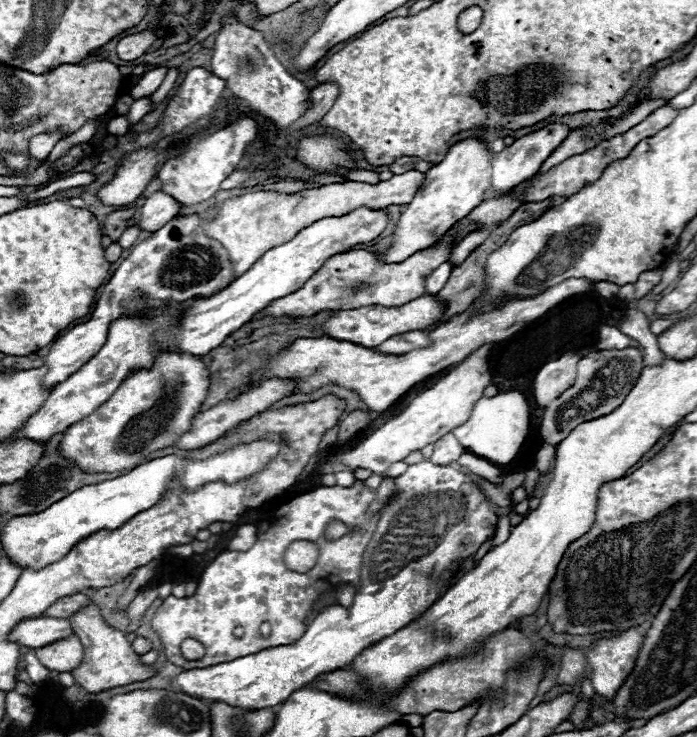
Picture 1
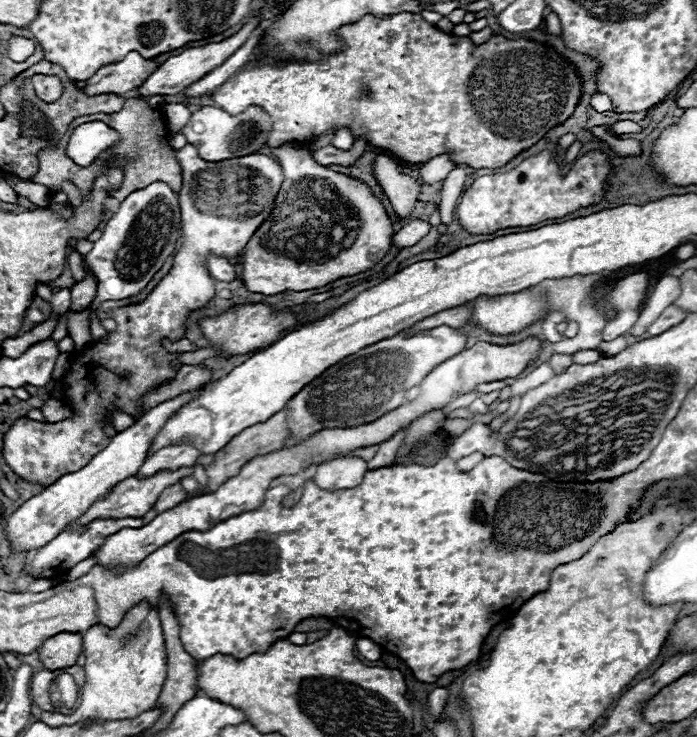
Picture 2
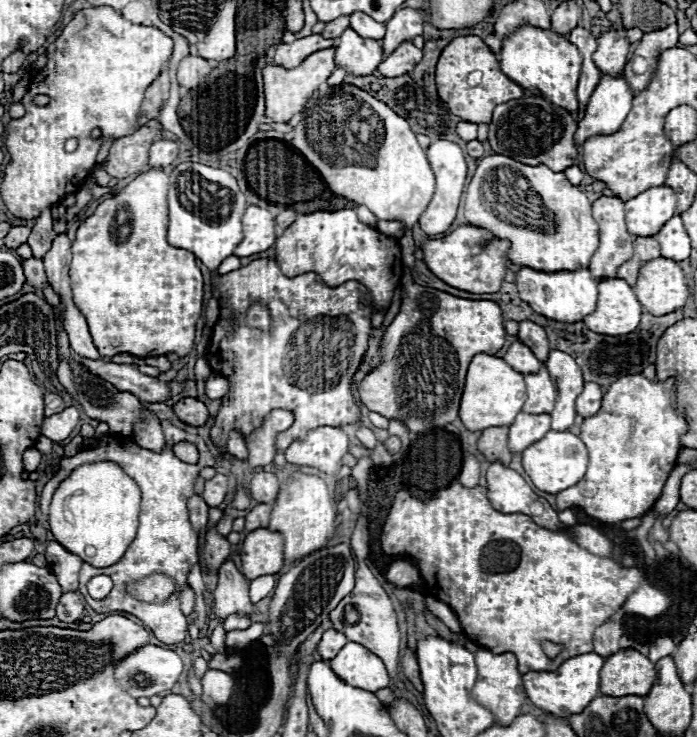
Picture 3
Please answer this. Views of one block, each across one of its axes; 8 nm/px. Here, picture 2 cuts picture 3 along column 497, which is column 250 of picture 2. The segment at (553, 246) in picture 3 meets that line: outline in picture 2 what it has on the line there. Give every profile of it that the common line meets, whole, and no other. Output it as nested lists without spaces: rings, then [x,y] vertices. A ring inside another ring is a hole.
[[[186,144],[176,150],[176,160],[180,162],[184,178],[180,190],[184,246],[176,252],[170,272],[144,302],[114,310],[116,330],[110,334],[108,342],[92,342],[72,358],[72,368],[64,378],[64,404],[76,412],[76,418],[56,424],[20,418],[8,430],[4,438],[4,458],[24,480],[36,480],[42,486],[50,486],[60,476],[86,466],[90,458],[110,442],[110,436],[102,432],[100,422],[110,416],[114,408],[136,414],[138,396],[176,374],[178,368],[170,366],[170,360],[176,354],[168,354],[158,342],[162,338],[180,340],[188,318],[186,312],[206,306],[214,296],[214,280],[206,268],[206,254],[214,252],[228,260],[236,258],[272,212],[282,184],[282,168],[274,158],[240,156],[204,162],[198,158],[196,148]]]

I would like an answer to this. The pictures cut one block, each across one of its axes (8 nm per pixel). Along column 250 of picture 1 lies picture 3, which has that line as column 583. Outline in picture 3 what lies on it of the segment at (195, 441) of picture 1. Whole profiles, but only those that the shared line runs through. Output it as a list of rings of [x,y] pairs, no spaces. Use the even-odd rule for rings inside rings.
[[[586,382],[582,394],[576,398],[576,410],[580,416],[594,416],[600,410],[600,402],[602,402],[602,386],[598,386],[596,382]]]

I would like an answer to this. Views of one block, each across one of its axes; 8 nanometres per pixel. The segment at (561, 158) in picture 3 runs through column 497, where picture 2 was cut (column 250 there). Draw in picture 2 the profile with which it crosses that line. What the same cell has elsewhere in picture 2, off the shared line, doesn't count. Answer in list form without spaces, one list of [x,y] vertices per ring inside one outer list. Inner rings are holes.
[[[204,106],[192,114],[190,122],[180,132],[196,148],[200,158],[204,158],[206,162],[220,162],[224,158],[238,158],[240,154],[252,154],[264,148],[270,128],[272,128],[272,120],[268,118],[266,112],[262,112],[256,106],[250,106],[248,110],[236,116],[230,116],[222,108]]]

